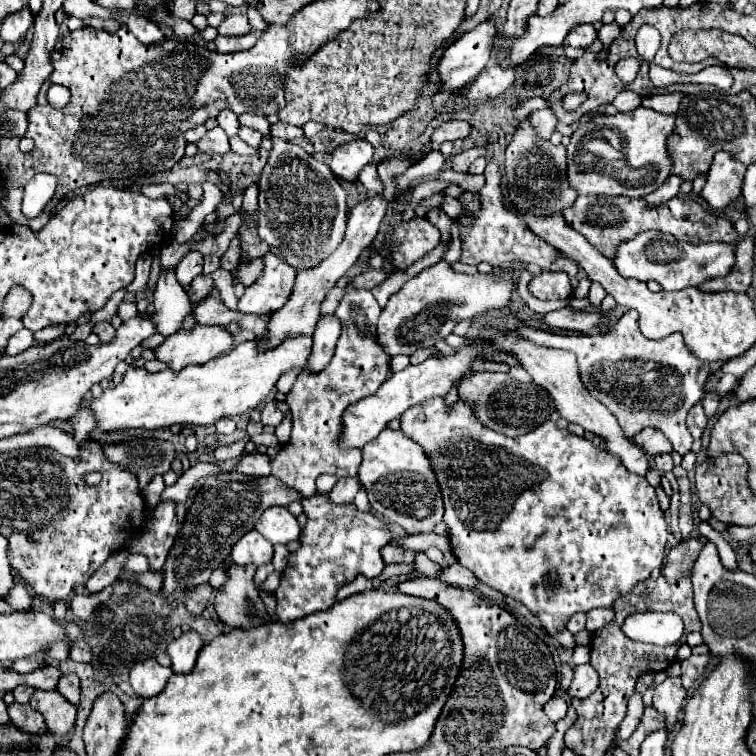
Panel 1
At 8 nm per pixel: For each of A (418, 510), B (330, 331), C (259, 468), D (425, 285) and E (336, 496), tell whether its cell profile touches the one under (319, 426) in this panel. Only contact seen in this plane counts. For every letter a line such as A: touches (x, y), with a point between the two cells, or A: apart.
A: touches (359, 462)
B: touches (333, 351)
C: touches (270, 466)
D: touches (375, 337)
E: touches (346, 477)

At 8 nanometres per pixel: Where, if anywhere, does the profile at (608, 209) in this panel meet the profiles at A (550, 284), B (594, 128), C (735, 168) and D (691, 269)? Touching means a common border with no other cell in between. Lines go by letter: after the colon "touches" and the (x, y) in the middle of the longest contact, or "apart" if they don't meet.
A: apart
B: touches (609, 196)
C: touches (706, 206)
D: touches (673, 236)

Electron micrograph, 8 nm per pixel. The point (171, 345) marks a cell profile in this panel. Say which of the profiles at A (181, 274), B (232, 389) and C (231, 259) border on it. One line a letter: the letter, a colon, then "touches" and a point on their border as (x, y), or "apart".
A: apart
B: touches (200, 363)
C: apart

